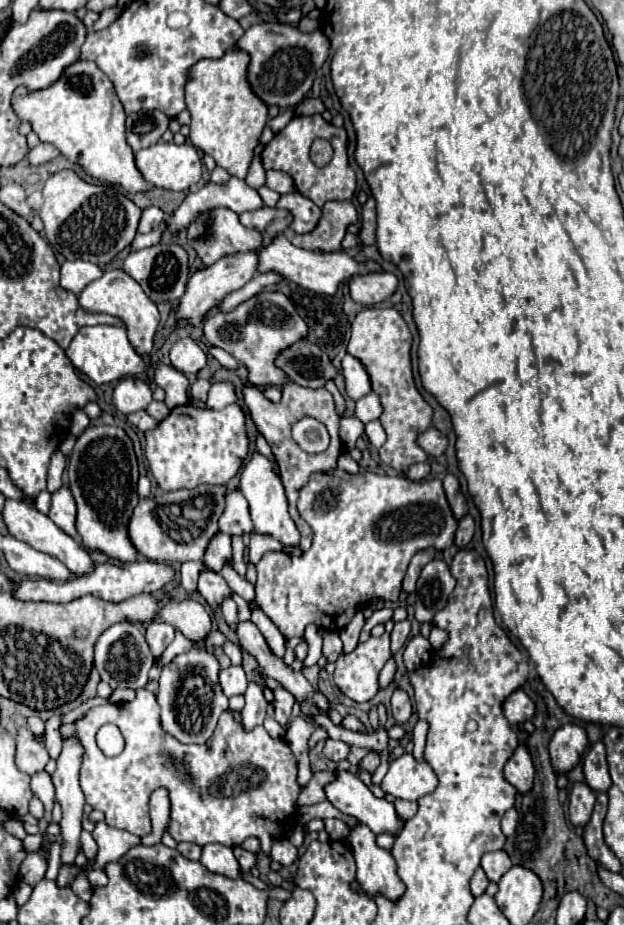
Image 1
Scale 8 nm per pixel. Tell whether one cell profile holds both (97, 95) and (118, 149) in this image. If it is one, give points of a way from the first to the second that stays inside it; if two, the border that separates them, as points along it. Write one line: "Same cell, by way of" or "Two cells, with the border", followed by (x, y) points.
Same cell, by way of (107, 138)

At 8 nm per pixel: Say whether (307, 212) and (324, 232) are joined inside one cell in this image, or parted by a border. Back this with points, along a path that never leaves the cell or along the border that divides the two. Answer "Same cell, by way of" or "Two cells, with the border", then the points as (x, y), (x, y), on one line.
Two cells, with the border (289, 233), (296, 233), (302, 235), (313, 231), (313, 229), (315, 229), (315, 227), (318, 225), (320, 218), (322, 217), (322, 208)

